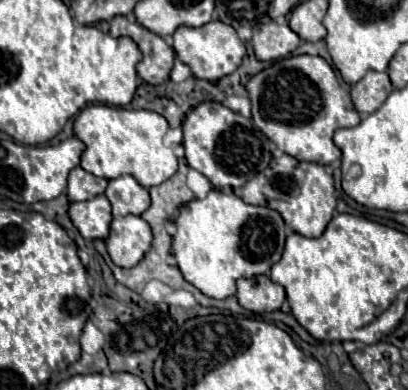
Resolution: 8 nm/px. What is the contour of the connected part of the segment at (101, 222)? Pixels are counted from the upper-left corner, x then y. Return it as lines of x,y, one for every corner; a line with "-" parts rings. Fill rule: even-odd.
103,194
87,202
73,202
69,206
69,216
83,238
105,240
109,236
111,208
109,208
109,200
105,200

